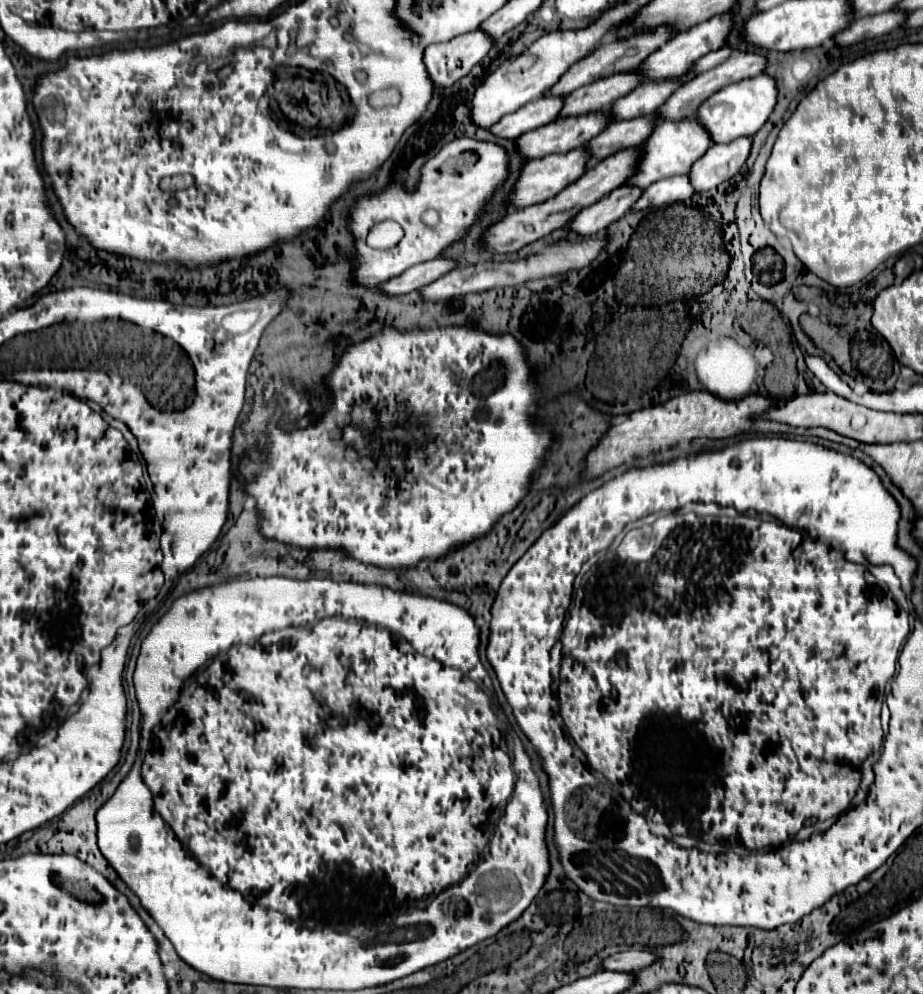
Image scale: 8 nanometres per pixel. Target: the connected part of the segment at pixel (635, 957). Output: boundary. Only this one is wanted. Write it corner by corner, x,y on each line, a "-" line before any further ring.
641,949
641,951
625,951
625,953
615,953
611,957
607,957
601,965
601,969
609,969
609,971
625,971
625,973
637,973
649,965
653,965
655,961
659,961
659,955
655,955
649,949

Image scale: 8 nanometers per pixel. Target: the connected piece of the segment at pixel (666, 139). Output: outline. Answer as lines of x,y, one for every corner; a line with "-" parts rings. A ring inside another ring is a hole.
697,117
659,123
651,133
651,137
643,143
643,157
639,161
637,173
627,181
627,185
637,185
645,189
647,185
659,179
667,179
673,175
687,175
691,171
691,165
705,155
711,143
713,143
711,135
707,135
707,129
703,129
703,123
697,121

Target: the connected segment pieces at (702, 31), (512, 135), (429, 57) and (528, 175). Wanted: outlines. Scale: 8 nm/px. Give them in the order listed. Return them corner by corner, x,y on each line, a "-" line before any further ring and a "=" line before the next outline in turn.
727,11
721,13
719,17
711,17
711,21
703,21
699,25
695,25
695,29
687,29
687,33
677,33
671,41
667,41
661,49
657,49
653,55
647,57
647,61
643,61
641,65
637,65
639,69
643,69
645,81
657,81
657,79
669,79
669,77
679,77
683,73
687,73
691,69
691,65
703,57
709,51
715,51
719,47
725,45
731,27
733,27
733,19
735,13
=
557,95
531,101
531,103
523,105
521,109
517,109
515,113
505,115
499,123
495,123
491,127
491,131
503,139
517,139
531,129
537,129
545,123
555,121
561,115
563,101
565,101
565,97
557,97
=
475,29
471,33
463,33
463,37
427,45
423,61
435,81
435,87
451,87
455,81
465,77
493,47
495,39
489,37
489,33
=
585,145
581,149
573,149
569,153
557,153
557,155
547,155
541,159
531,159
521,171
521,177
515,185
515,193
511,195
511,203
517,207
527,207
527,205
543,203
543,201
555,197
561,189
565,189
567,185
577,181
587,171
589,163
591,163
591,153

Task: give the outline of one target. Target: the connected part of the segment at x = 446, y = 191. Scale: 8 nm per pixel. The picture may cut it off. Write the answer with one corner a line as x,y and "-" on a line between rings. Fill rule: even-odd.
463,137
463,139
455,139
447,143
435,157
431,157
423,165
421,183
417,191
407,193
399,185
391,183
381,193
363,197
349,215
349,229
355,235
357,259
359,259
355,281
361,285
381,285
389,281
391,277
407,271
413,265
419,265
423,261
443,255
451,245
467,237
469,229
481,219
491,197
495,195
499,187
503,187
507,177
509,177
509,153
505,147
491,143
491,141
-
463,151
477,151
479,155
477,165
465,171
443,171
441,169
449,159
457,157
-
379,219
397,221
405,231
405,237
387,251
371,249
365,243
367,233

